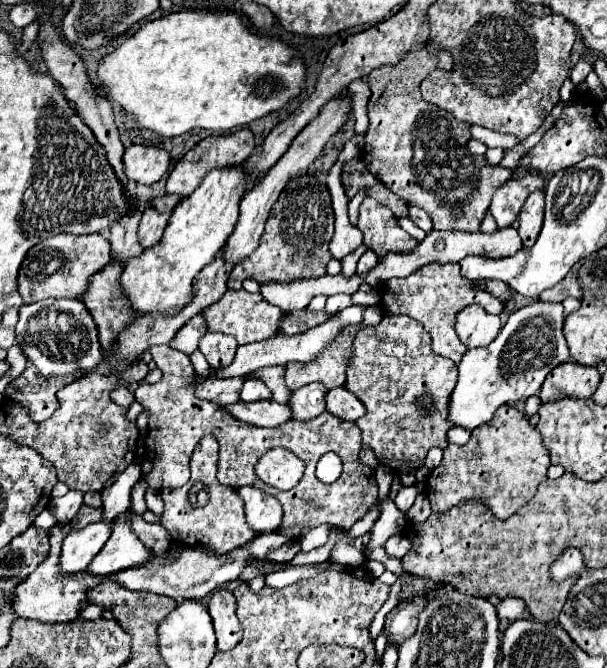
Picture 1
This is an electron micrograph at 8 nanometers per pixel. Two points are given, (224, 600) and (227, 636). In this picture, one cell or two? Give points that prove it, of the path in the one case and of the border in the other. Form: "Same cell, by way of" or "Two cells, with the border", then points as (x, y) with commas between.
Same cell, by way of (226, 636)

